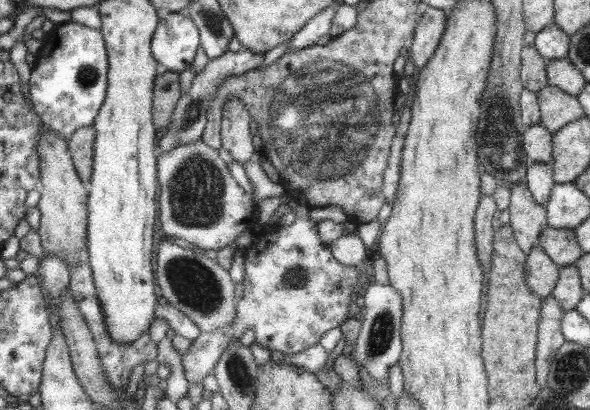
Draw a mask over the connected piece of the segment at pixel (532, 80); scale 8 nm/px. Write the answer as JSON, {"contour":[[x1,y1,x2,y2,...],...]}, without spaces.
{"contour":[[526,45,521,55,520,76,525,89,537,94,548,84,547,60,537,52,534,45]]}

